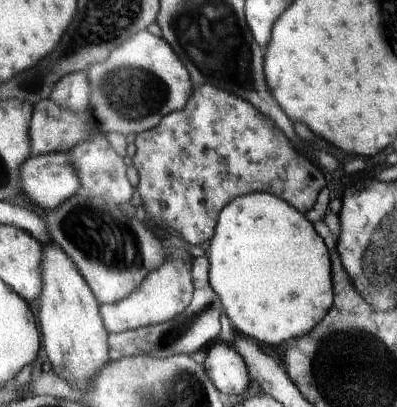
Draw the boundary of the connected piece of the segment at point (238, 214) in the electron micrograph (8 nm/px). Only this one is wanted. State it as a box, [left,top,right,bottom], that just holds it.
[207,193,333,346]

